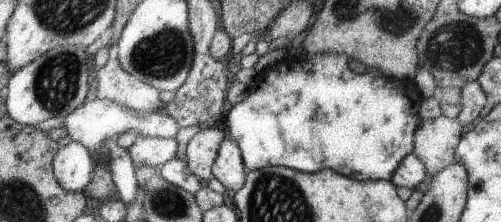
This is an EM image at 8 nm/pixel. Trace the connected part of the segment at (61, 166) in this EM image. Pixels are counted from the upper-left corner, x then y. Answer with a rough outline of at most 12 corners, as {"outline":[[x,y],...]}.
{"outline":[[74,140],[52,156],[54,178],[68,192],[83,192],[95,164]]}

